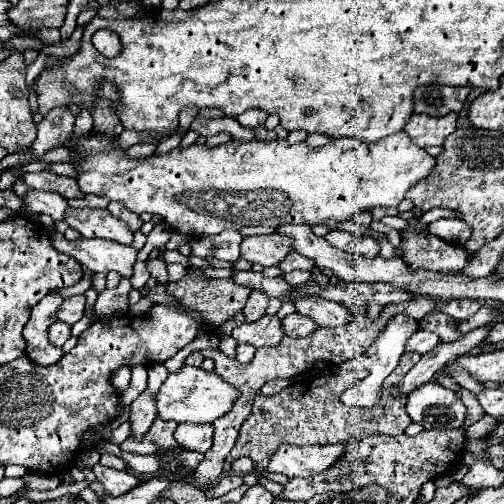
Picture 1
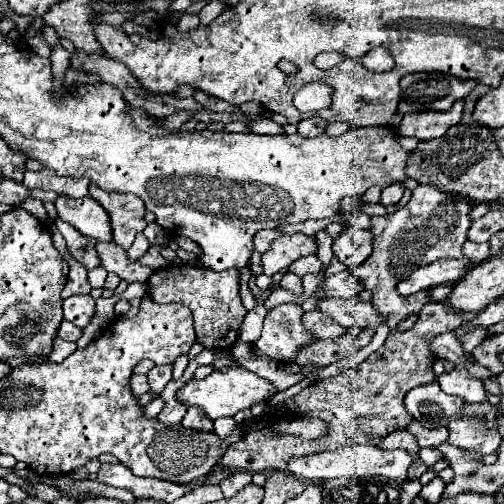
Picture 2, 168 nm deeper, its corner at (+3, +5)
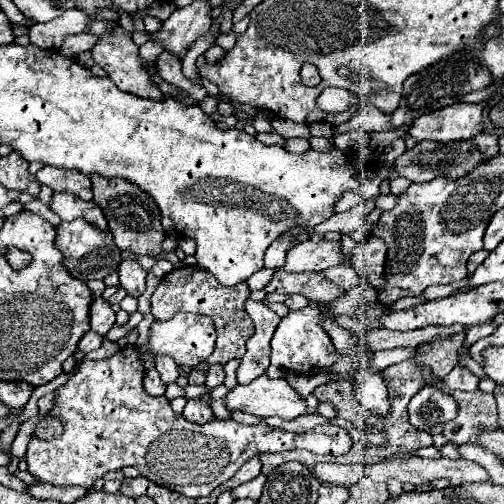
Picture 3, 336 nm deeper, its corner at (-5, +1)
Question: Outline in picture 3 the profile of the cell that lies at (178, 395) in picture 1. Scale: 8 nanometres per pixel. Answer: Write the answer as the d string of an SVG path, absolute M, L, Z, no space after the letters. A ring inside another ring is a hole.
M262 375L250 385L236 385L226 397L228 409L238 409L258 417L282 417L292 421L300 415L308 415L306 401L288 385L286 379L270 379Z

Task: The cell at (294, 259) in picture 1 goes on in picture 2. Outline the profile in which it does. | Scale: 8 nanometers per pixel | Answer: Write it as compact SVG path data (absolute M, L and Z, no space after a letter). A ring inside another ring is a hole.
M306 255L304 259L296 259L296 263L292 263L292 267L288 267L288 271L296 273L296 275L304 275L304 273L314 273L318 275L322 263L316 255Z

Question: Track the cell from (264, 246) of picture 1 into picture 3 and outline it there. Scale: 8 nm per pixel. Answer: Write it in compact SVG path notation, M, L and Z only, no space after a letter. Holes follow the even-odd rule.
M308 239L288 251L284 271L324 271L342 263L348 263L348 257L342 253L340 243Z

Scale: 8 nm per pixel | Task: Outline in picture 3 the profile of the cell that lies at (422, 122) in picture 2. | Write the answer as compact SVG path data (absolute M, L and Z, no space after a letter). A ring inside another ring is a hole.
M454 103L422 115L414 121L410 135L416 141L452 143L472 139L482 131L482 109L486 103Z

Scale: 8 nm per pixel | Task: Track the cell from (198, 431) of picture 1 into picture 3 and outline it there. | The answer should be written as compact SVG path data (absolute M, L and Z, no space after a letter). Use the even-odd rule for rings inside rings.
M196 399L186 403L182 415L184 415L188 421L194 421L194 423L208 423L208 421L212 421L212 417L214 417L210 405L204 403L204 401L196 401Z

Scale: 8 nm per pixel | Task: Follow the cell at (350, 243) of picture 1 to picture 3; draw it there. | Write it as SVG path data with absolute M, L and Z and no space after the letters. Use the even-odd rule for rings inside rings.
M368 237L354 251L352 265L376 291L384 287L384 261L386 261L386 243L380 237Z

